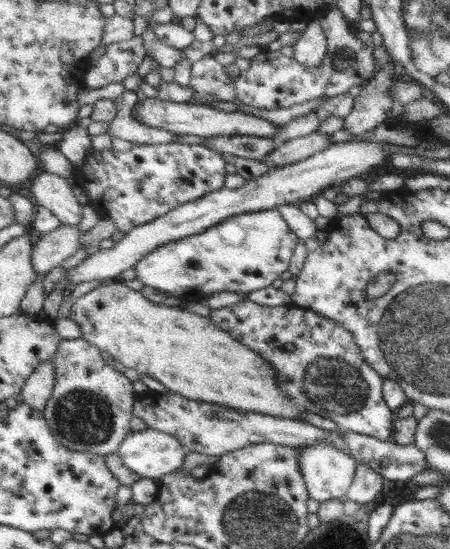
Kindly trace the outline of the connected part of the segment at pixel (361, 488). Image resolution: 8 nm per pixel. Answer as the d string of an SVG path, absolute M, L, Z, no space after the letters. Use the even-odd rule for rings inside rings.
M359 464L356 472L356 481L349 491L348 498L357 503L373 503L379 493L385 489L386 478L373 467Z

